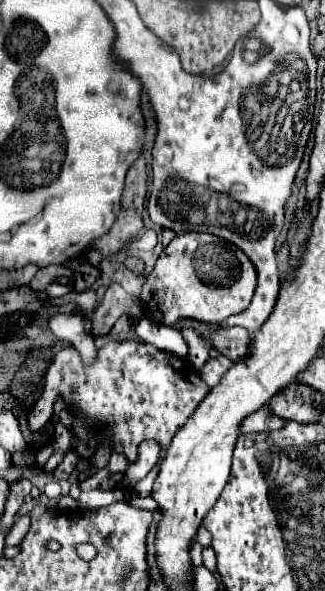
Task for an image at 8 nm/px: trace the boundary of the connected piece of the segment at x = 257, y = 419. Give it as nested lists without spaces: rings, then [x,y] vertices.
[[[269,406],[259,408],[257,412],[249,414],[243,424],[241,424],[241,432],[243,434],[253,434],[253,432],[265,432],[265,430],[279,430],[285,426],[285,420],[281,420],[279,416],[275,416],[271,412]]]

